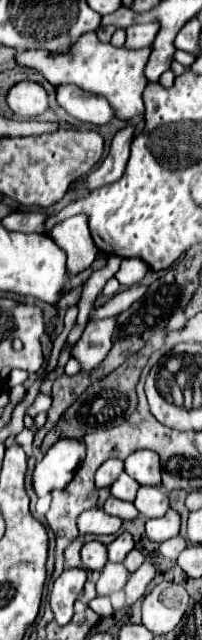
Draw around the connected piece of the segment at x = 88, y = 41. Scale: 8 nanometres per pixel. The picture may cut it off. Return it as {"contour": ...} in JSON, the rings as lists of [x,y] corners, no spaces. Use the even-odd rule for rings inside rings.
{"contour":[[[84,33],[66,53],[48,53],[44,49],[32,49],[18,53],[16,61],[22,67],[32,67],[42,71],[42,75],[54,87],[78,85],[88,93],[106,97],[114,107],[116,117],[122,121],[130,121],[132,117],[144,113],[142,91],[148,85],[148,79],[144,77],[144,67],[148,63],[150,53],[152,53],[150,45],[144,49],[126,49],[126,47],[118,49],[110,43],[100,43],[96,33]]]}

